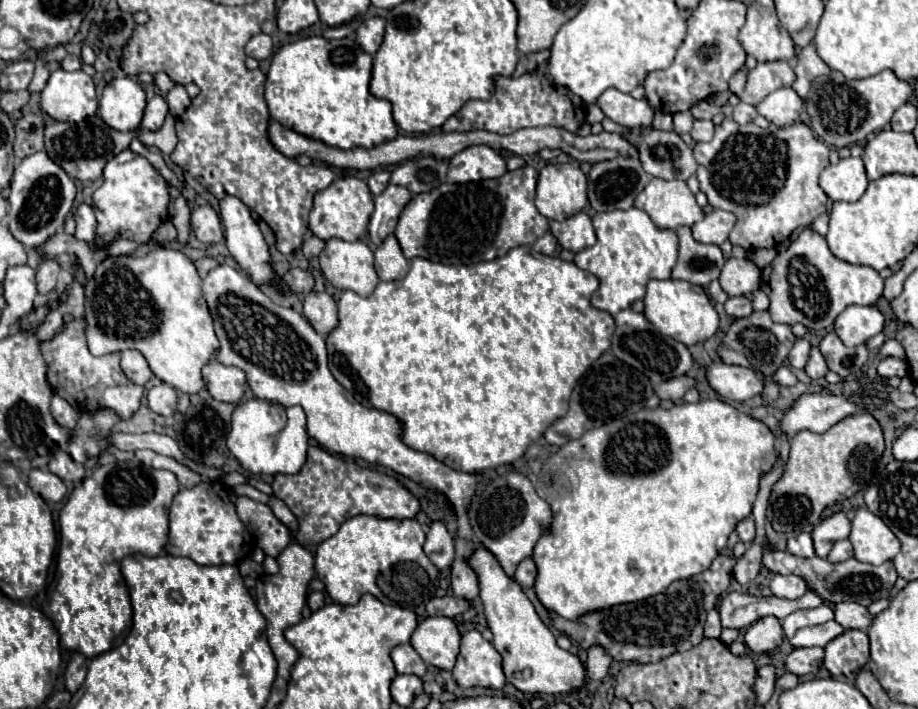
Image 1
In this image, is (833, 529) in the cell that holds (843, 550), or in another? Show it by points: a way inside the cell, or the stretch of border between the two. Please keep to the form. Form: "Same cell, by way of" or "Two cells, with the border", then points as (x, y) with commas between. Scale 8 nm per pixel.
Two cells, with the border (827, 559), (828, 554), (832, 551), (832, 548), (834, 547), (834, 544), (837, 544), (840, 540), (849, 539)

